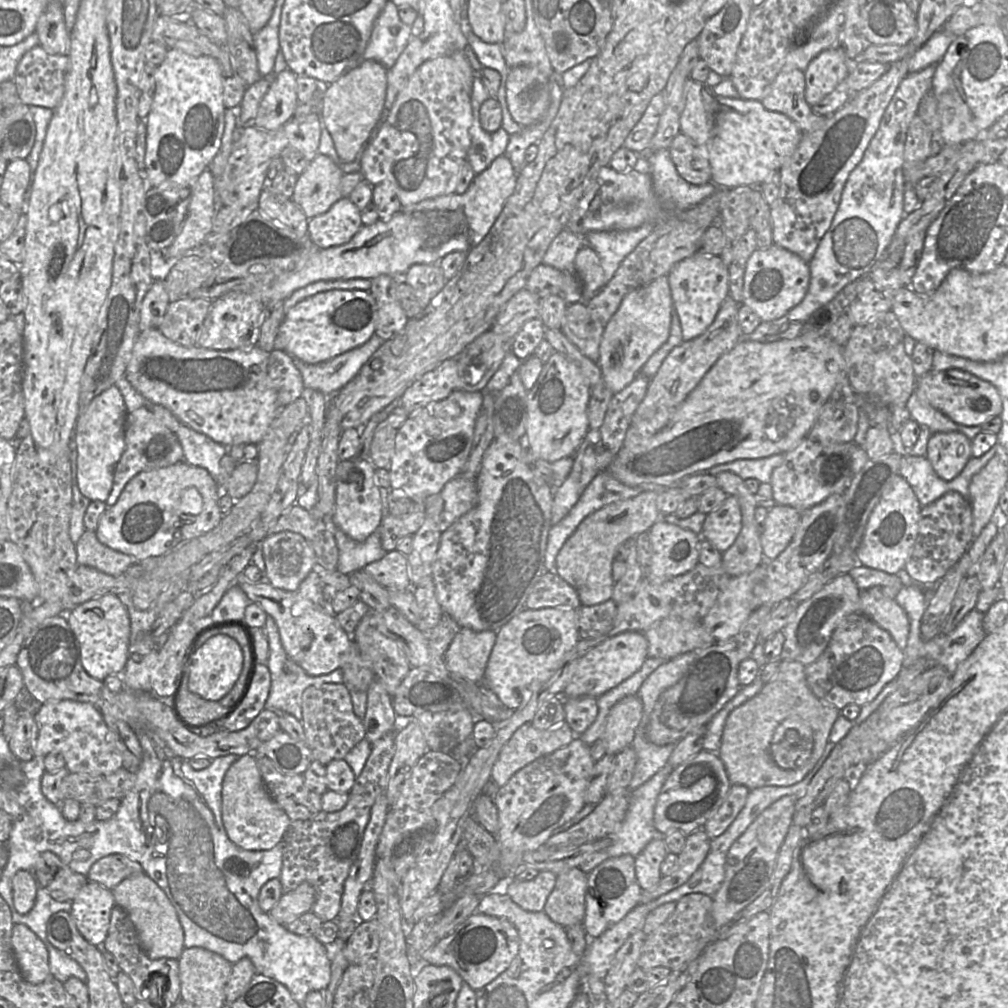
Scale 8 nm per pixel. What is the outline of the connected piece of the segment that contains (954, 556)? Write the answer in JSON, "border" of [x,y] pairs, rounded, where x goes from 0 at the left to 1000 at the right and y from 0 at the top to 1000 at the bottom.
{"border":[[[940,487],[929,497],[914,504],[912,528],[897,564],[899,568],[917,586],[918,583],[931,584],[931,578],[936,574],[941,564],[959,548],[965,533],[964,504],[960,495],[947,487]]]}

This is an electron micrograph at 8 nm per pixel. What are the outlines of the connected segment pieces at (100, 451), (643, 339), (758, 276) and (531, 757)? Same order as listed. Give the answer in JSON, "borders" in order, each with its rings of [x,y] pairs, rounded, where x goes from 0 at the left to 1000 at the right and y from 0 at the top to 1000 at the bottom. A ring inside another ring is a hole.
{"borders":[[[[112,382],[95,393],[79,410],[69,438],[72,475],[76,472],[79,487],[90,497],[105,498],[113,478],[114,462],[124,445],[124,420],[127,409],[122,394]]],[[[662,274],[624,290],[600,323],[595,340],[593,363],[598,379],[612,390],[636,369],[642,357],[662,338],[668,300]]],[[[768,241],[761,246],[752,246],[740,261],[736,303],[745,306],[756,318],[772,316],[796,299],[802,288],[803,280],[803,262],[795,255]]],[[[562,715],[543,724],[535,724],[526,717],[518,719],[498,741],[487,774],[495,781],[500,780],[513,765],[563,740],[570,731]]]]}

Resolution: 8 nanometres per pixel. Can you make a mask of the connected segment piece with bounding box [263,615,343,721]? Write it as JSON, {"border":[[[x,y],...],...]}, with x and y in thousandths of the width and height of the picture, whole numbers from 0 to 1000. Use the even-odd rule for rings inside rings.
{"border":[[[267,610],[265,611],[261,625],[265,631],[268,644],[268,651],[264,661],[269,670],[269,682],[264,695],[264,701],[271,703],[274,706],[286,707],[298,715],[300,711],[299,691],[301,686],[309,680],[316,680],[319,678],[339,679],[339,665],[333,664],[326,669],[318,671],[306,670],[284,649],[278,634],[275,620],[272,614]]]}

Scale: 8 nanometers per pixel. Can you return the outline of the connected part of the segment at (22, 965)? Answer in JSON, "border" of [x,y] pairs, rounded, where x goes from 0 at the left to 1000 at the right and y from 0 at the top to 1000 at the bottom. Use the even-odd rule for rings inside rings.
{"border":[[[14,917],[11,937],[20,965],[27,974],[40,976],[50,968],[48,942],[29,920]]]}

